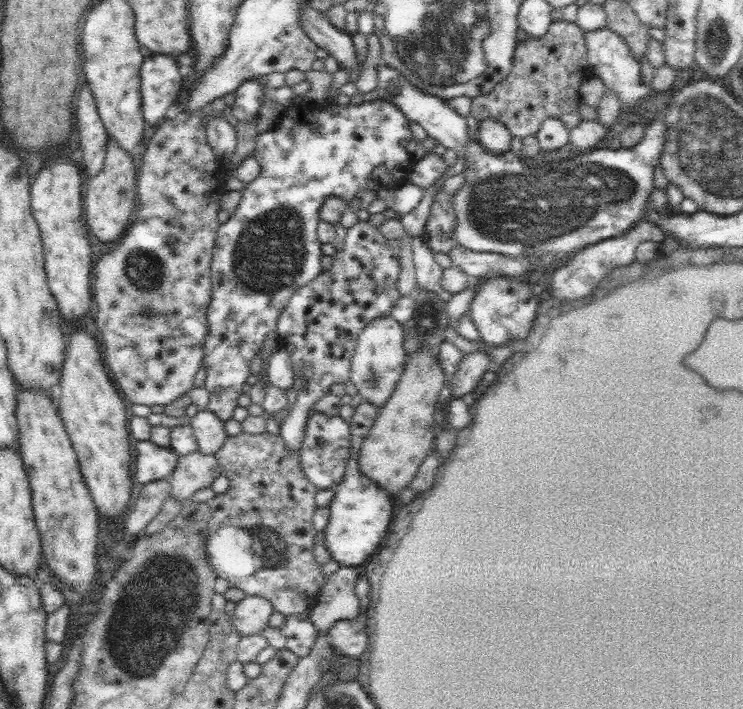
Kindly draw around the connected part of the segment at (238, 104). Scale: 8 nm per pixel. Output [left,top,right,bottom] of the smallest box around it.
[231,79,269,123]

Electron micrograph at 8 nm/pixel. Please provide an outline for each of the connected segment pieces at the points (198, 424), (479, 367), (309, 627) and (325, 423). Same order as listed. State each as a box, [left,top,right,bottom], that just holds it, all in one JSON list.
[[190,409,228,455],[449,350,492,398],[280,613,318,657],[300,410,352,490]]

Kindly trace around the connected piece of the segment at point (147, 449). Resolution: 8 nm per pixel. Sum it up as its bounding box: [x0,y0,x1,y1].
[136,440,179,485]

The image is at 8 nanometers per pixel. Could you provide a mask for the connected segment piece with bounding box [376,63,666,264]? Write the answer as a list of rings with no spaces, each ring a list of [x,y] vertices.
[[[383,64],[378,65],[378,74],[377,82],[378,86],[376,88],[378,93],[378,98],[392,101],[396,106],[408,117],[408,120],[412,122],[417,122],[426,130],[429,136],[432,136],[434,140],[437,140],[442,146],[446,149],[451,148],[456,153],[464,152],[466,158],[464,173],[464,183],[456,191],[454,195],[454,212],[456,212],[456,222],[455,228],[453,229],[453,238],[455,242],[462,246],[463,248],[468,248],[468,250],[473,252],[492,252],[497,254],[502,254],[504,257],[509,257],[512,259],[522,259],[522,258],[531,258],[535,260],[540,259],[543,255],[552,255],[554,254],[555,261],[558,261],[559,264],[564,264],[569,262],[575,255],[578,255],[585,247],[597,244],[605,239],[622,237],[625,236],[630,229],[634,229],[639,226],[639,223],[642,219],[642,212],[646,208],[646,204],[649,202],[650,194],[655,190],[653,186],[653,176],[654,168],[660,163],[660,155],[664,151],[664,122],[658,122],[654,120],[650,123],[649,127],[646,127],[646,132],[644,132],[644,138],[633,146],[632,148],[620,148],[620,149],[594,149],[588,150],[587,152],[576,152],[574,158],[568,158],[568,160],[562,160],[558,162],[556,166],[552,166],[550,170],[540,170],[540,168],[532,168],[530,164],[538,164],[538,162],[529,162],[524,159],[521,154],[513,152],[512,149],[500,154],[492,153],[492,151],[486,149],[479,139],[474,139],[470,132],[468,132],[468,124],[466,123],[466,117],[463,117],[461,114],[458,114],[448,101],[440,98],[438,95],[427,95],[418,87],[414,86],[399,70],[390,68],[390,66],[384,66]]]

